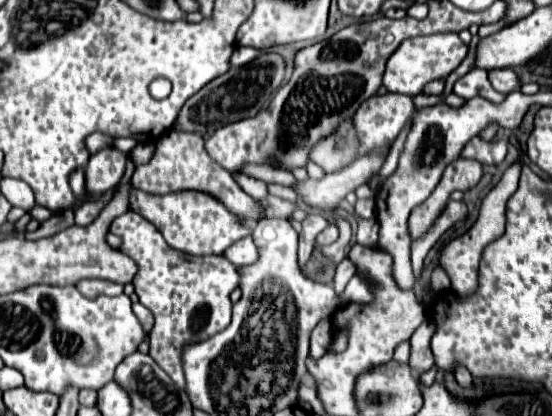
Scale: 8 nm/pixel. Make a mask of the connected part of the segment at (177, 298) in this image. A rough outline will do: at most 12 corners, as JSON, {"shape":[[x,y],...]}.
{"shape":[[134,210],[120,252],[154,314],[150,356],[184,388],[186,342],[230,324],[240,268],[166,246]]}

